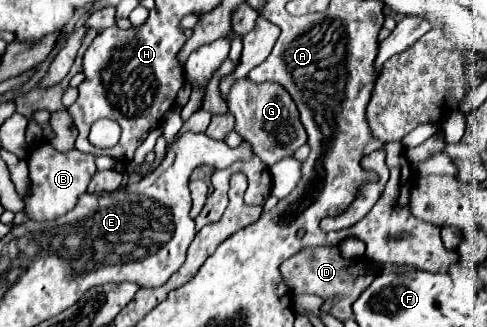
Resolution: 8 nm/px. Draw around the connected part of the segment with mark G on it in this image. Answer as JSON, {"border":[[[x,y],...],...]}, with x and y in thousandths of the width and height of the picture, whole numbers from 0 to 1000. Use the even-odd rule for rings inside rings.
{"border":[[[507,239],[487,245],[470,281],[466,306],[470,343],[487,361],[483,398],[520,440],[524,471],[548,502],[561,508],[569,489],[598,477],[614,446],[630,434],[630,404],[614,367],[614,343],[589,275],[573,257],[520,257]]]}

